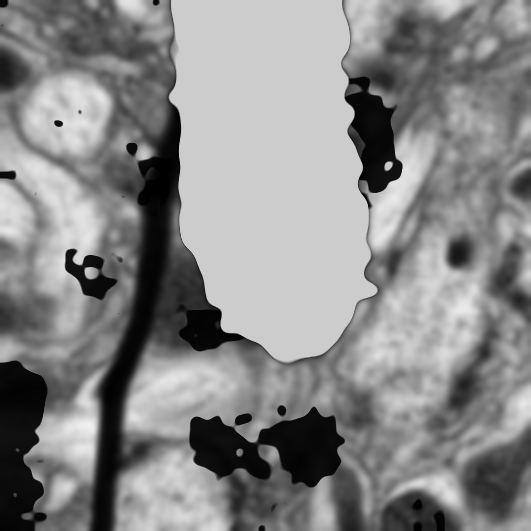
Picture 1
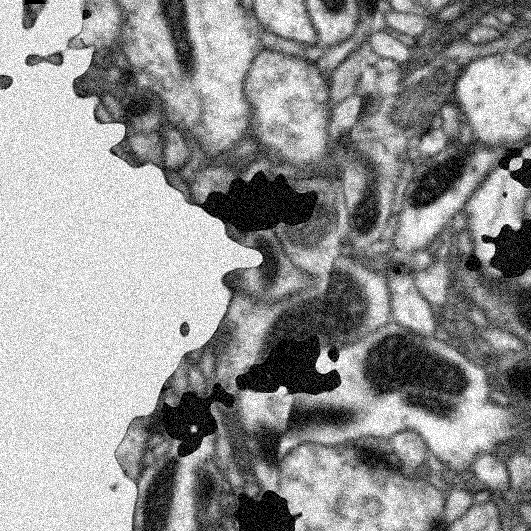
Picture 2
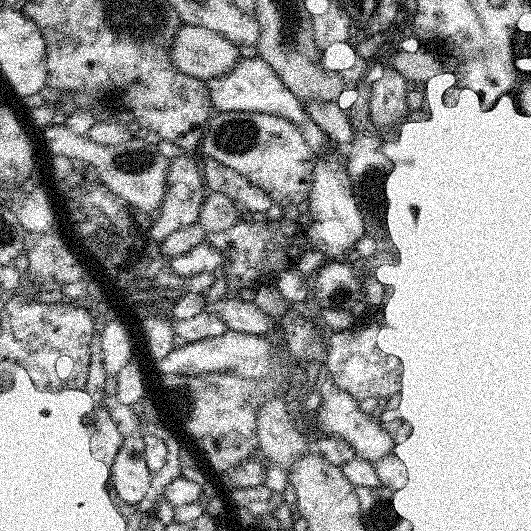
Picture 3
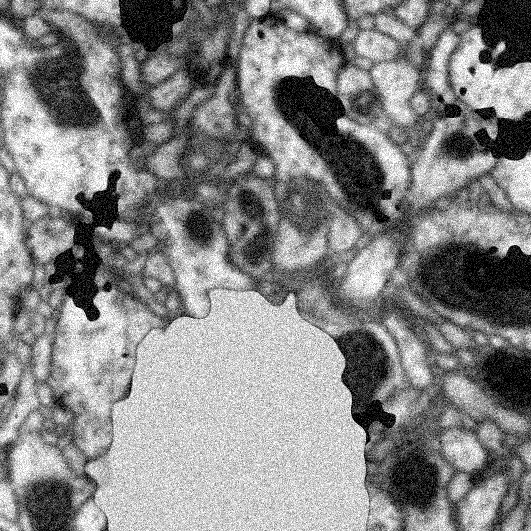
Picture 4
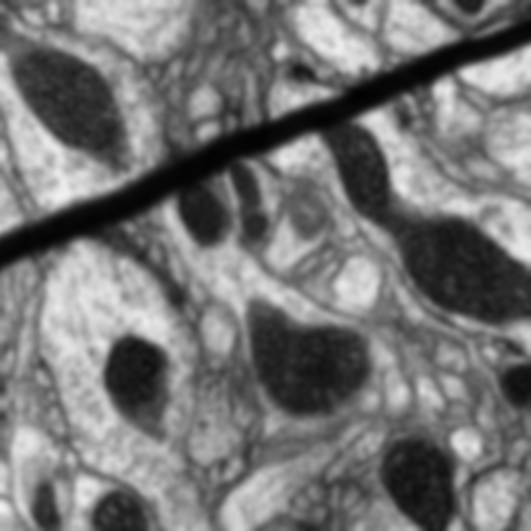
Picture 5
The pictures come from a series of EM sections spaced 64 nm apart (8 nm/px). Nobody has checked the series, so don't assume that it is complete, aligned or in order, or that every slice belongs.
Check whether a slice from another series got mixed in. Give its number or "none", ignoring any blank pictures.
3

